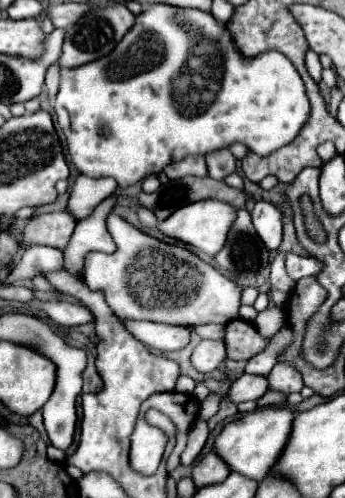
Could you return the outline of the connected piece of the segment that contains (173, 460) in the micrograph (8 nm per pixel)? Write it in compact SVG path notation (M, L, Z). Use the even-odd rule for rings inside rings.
M170 392L170 394L152 394L150 398L146 398L142 402L140 414L138 414L138 422L144 422L144 412L150 408L160 410L162 414L166 414L174 426L176 426L176 446L174 452L168 456L168 470L176 468L180 464L180 454L186 446L186 434L192 426L192 422L196 420L198 414L198 402L192 394L178 394L178 392Z

